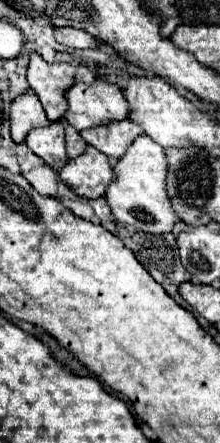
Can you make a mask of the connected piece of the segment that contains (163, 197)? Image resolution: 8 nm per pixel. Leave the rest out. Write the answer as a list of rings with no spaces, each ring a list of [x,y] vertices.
[[[139,135],[127,149],[123,157],[113,165],[113,179],[107,187],[105,199],[117,221],[133,225],[147,233],[169,233],[179,221],[171,209],[167,191],[165,191],[167,161],[163,147],[151,141],[147,135]]]

